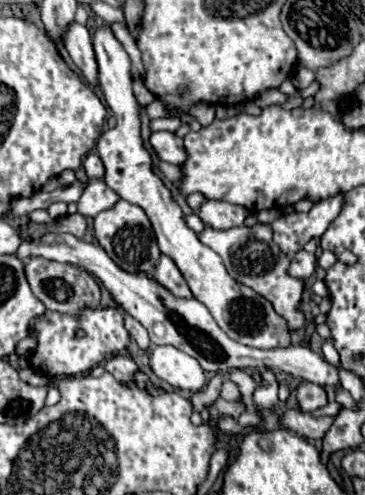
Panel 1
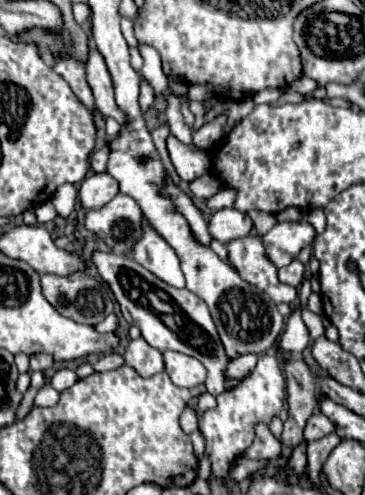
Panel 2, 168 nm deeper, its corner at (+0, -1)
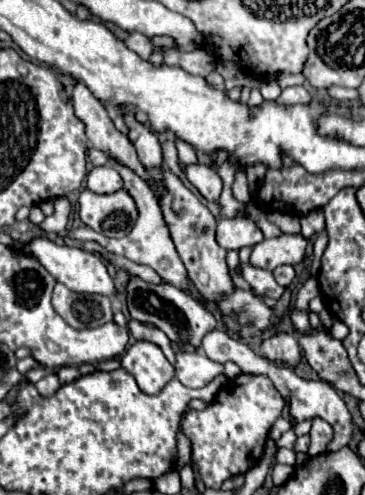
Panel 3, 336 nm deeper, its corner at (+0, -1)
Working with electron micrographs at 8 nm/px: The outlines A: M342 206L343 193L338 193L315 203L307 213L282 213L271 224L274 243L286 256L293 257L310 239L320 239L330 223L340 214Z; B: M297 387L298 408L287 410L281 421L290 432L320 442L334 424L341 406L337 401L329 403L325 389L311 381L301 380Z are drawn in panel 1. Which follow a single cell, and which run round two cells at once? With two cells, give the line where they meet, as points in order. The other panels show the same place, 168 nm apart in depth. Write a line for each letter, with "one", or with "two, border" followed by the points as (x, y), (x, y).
A: one
B: two, border (328, 403), (306, 412), (297, 409)

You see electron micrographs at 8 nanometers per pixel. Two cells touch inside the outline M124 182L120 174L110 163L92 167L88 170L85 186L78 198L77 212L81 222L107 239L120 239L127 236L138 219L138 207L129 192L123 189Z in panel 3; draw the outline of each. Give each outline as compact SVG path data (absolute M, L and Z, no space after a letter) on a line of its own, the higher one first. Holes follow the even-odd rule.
M108 163L104 166L90 168L85 186L95 194L113 194L123 189L124 182L120 174Z
M84 186L75 206L81 222L107 239L127 236L139 215L134 199L125 189L113 194L95 194Z

